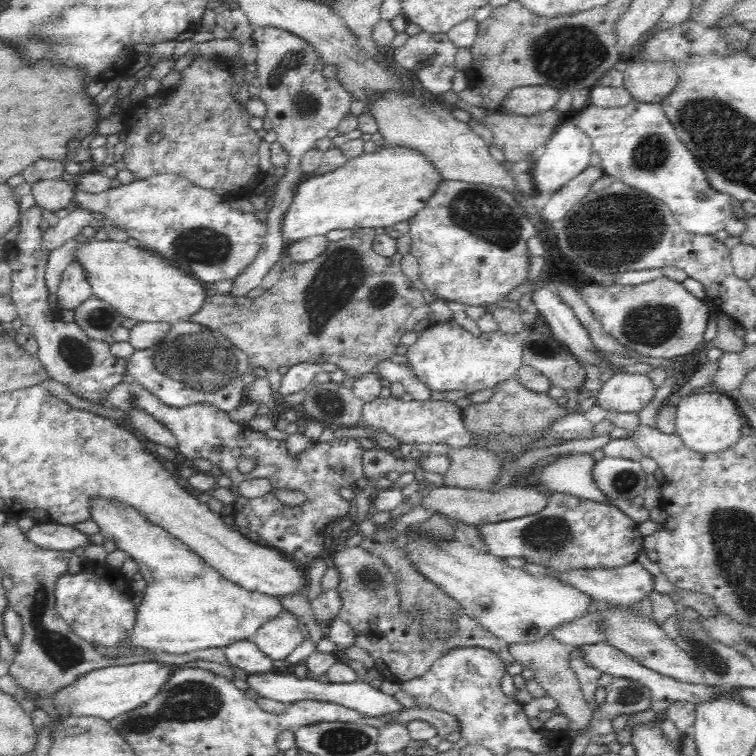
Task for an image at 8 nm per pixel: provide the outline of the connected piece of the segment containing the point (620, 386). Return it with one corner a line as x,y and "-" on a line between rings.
615,373
593,393
595,405
607,413
640,413
655,395
648,376

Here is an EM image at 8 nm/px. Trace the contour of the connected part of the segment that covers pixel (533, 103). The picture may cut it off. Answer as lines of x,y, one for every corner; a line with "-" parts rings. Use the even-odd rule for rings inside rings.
521,86
512,89
501,102
500,109
504,112
523,117
534,116
541,112
554,109
560,98
561,91
553,86

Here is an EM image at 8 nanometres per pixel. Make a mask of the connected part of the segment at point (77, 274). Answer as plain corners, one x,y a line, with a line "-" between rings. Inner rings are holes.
74,260
62,273
62,280
57,290
58,309
75,310
90,295
91,286
83,266

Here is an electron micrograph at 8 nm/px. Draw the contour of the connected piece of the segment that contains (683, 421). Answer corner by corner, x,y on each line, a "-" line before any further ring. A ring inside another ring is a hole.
705,389
680,400
677,406
675,435
700,455
717,454
734,446
744,436
742,434
744,424
746,418
733,399
724,393

